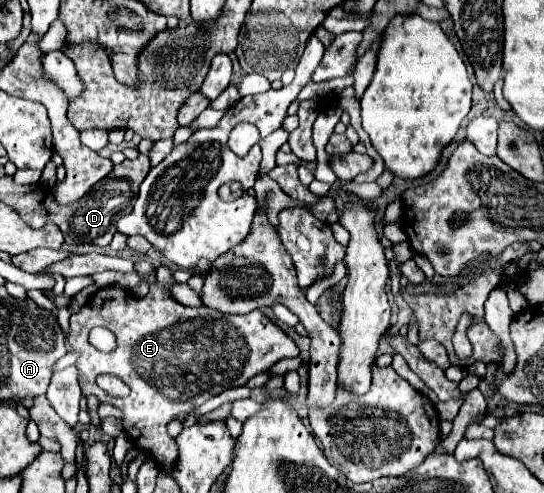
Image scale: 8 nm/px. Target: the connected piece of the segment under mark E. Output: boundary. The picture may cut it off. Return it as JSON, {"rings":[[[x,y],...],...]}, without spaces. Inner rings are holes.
{"rings":[[[168,266],[158,268],[158,278],[154,284],[150,284],[150,292],[146,298],[136,298],[128,290],[120,286],[112,288],[100,288],[96,298],[82,308],[78,314],[70,316],[70,346],[74,350],[80,350],[80,360],[76,362],[78,368],[78,380],[82,386],[82,392],[86,396],[94,394],[100,402],[112,404],[122,412],[122,426],[124,432],[136,442],[138,448],[152,452],[156,464],[164,468],[166,472],[172,470],[178,446],[174,438],[166,436],[168,422],[182,412],[190,412],[202,402],[206,402],[210,396],[220,394],[222,390],[244,386],[252,376],[268,370],[272,364],[276,364],[282,358],[298,356],[296,344],[274,324],[270,322],[260,310],[252,310],[248,314],[222,314],[212,308],[190,308],[174,300],[170,294],[170,286],[174,286],[176,280],[172,276],[172,270]],[[104,326],[116,336],[116,348],[112,352],[100,352],[88,342],[88,334],[92,328]],[[100,374],[114,374],[122,378],[130,386],[130,396],[126,398],[110,398],[106,392],[102,392],[96,384],[96,376]]]}

